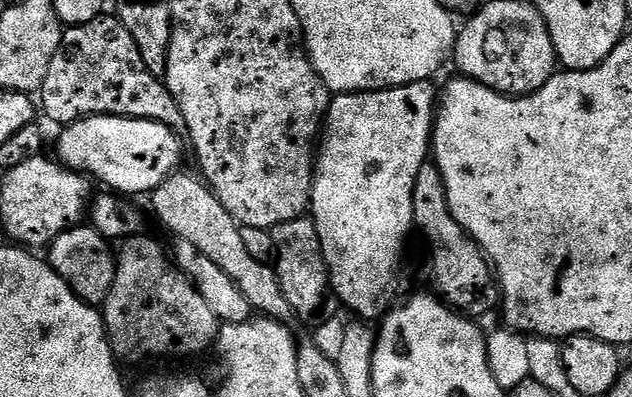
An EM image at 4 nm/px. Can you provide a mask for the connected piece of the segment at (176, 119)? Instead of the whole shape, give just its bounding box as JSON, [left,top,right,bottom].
[40,16,186,131]

